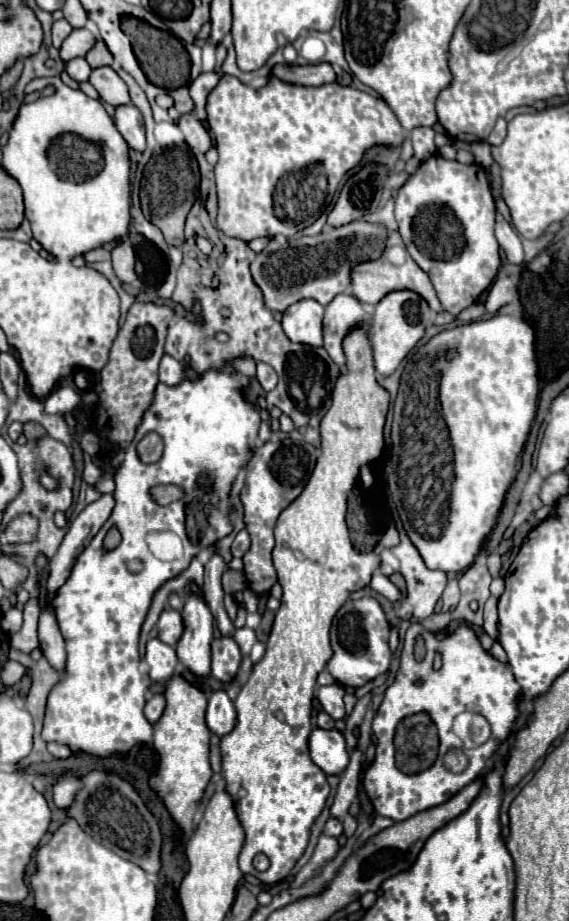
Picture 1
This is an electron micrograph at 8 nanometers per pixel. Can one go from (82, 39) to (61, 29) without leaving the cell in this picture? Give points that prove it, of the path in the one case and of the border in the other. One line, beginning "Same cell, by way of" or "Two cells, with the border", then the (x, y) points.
Two cells, with the border (59, 49), (63, 40), (74, 29)

